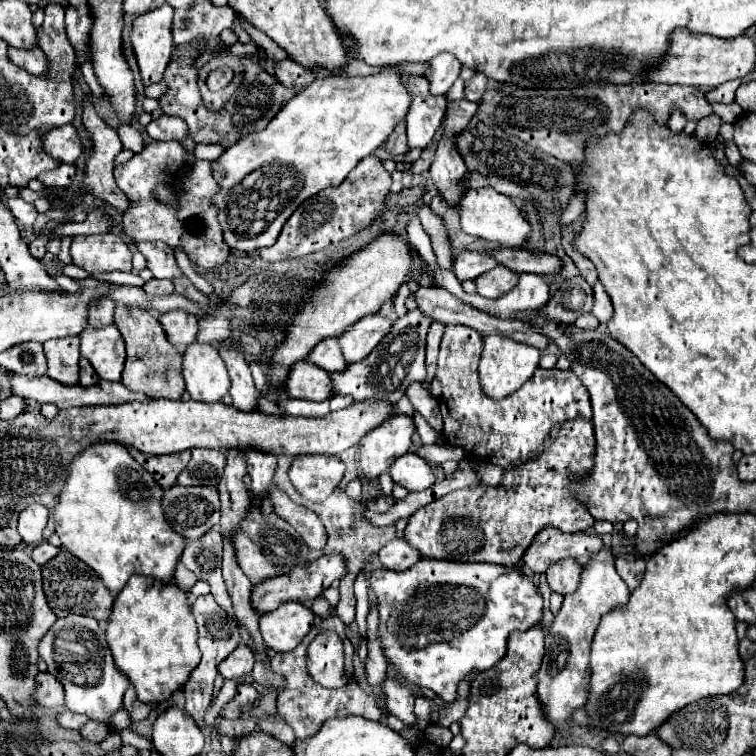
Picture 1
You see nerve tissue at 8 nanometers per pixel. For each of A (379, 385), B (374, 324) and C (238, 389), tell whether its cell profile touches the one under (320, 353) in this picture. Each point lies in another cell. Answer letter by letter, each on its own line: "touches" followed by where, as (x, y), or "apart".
A: touches (339, 370)
B: touches (341, 351)
C: apart

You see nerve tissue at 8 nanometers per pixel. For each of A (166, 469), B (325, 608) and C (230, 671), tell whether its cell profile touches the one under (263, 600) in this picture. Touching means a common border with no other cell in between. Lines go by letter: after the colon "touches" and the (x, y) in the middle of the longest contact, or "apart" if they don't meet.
A: apart
B: touches (313, 600)
C: apart

